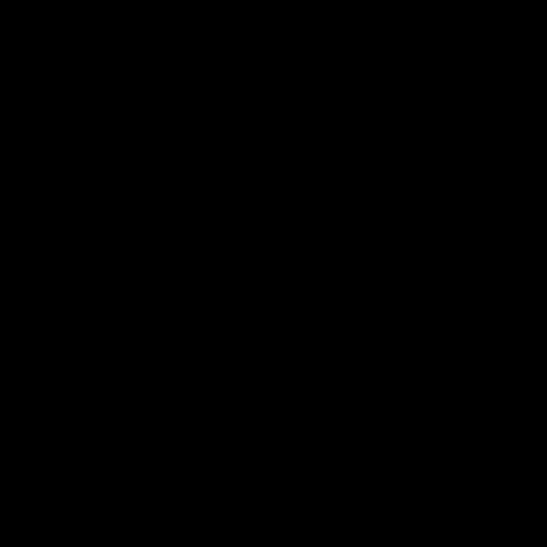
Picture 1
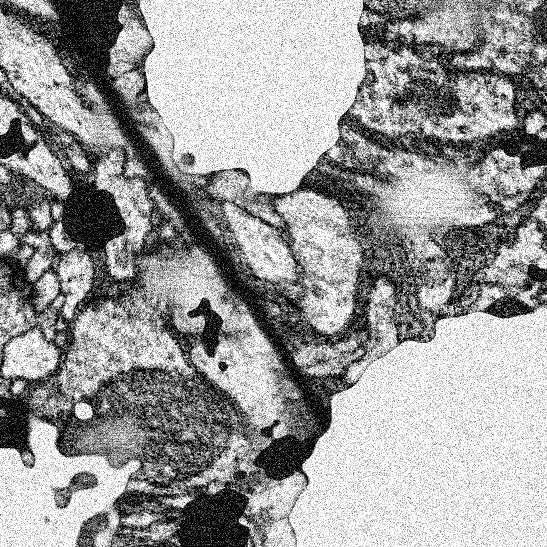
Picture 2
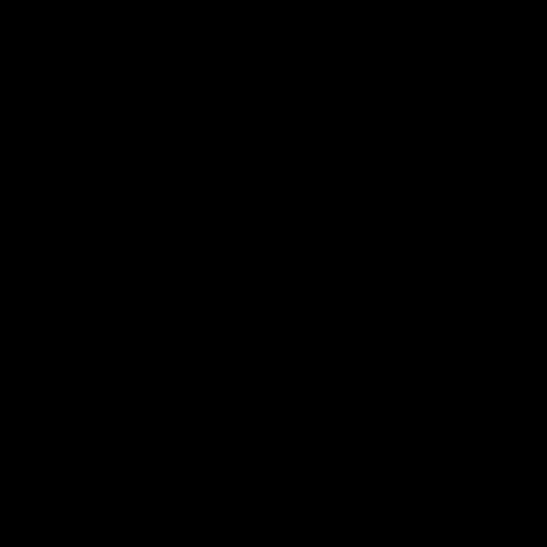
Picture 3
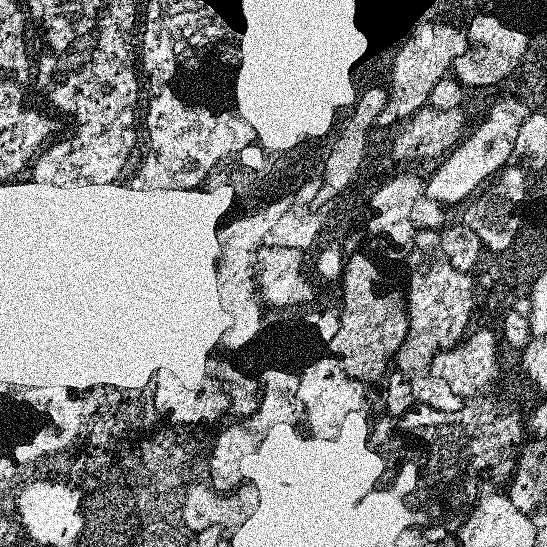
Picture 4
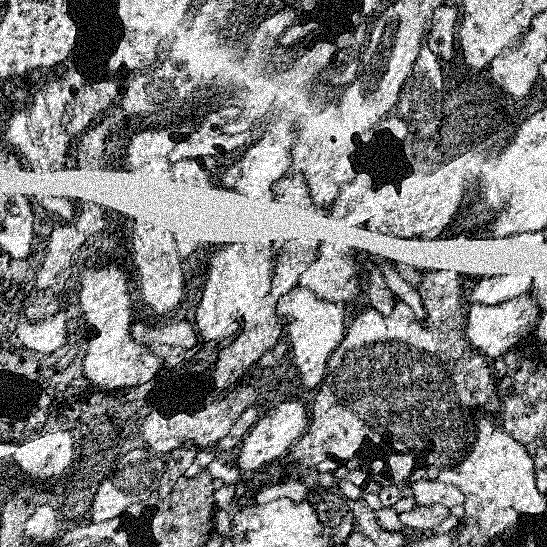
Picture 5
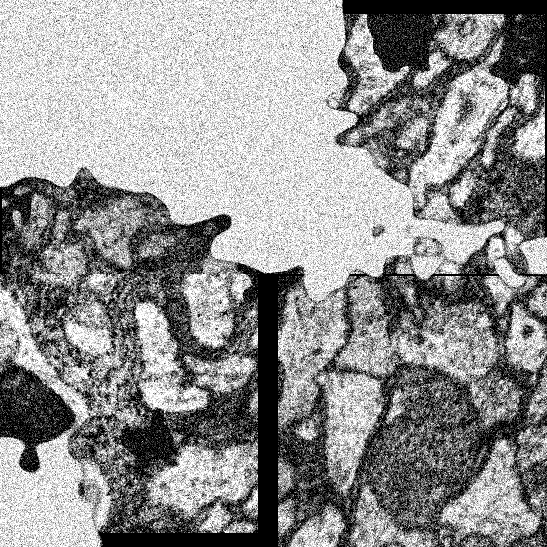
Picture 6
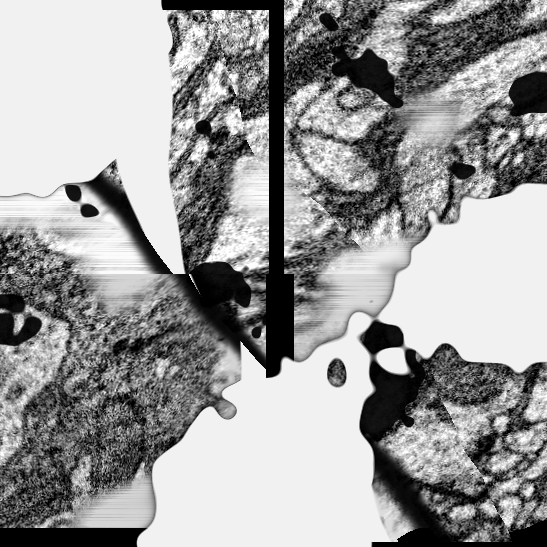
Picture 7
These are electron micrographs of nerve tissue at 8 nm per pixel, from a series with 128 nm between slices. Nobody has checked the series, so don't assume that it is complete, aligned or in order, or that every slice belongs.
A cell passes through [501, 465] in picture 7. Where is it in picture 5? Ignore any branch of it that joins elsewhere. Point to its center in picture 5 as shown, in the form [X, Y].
[424, 518]

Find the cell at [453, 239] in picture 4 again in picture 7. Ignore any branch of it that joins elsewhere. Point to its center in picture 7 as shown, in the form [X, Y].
[503, 139]

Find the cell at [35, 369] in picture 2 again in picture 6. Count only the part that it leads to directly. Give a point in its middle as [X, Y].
[526, 345]

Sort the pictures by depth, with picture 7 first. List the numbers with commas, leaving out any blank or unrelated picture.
7, 4, 5, 6, 2

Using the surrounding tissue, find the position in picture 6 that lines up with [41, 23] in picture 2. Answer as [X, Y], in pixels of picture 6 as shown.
[458, 64]

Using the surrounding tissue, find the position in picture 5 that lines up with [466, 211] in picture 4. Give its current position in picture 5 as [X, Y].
[397, 112]

